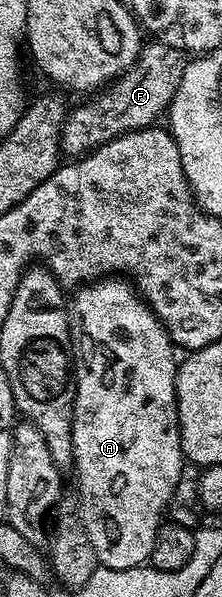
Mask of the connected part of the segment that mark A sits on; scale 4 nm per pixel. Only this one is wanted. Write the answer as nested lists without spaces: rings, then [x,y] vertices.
[[[108,277],[81,286],[71,296],[70,311],[80,318],[80,324],[74,327],[74,378],[76,380],[76,396],[72,410],[72,441],[74,443],[74,475],[80,478],[80,511],[78,518],[84,524],[90,537],[90,545],[94,545],[94,553],[101,565],[144,565],[152,558],[154,541],[162,526],[162,516],[171,504],[172,494],[178,485],[180,475],[186,470],[184,451],[180,448],[180,422],[176,408],[176,369],[178,355],[174,350],[168,331],[161,325],[160,319],[152,314],[148,304],[140,297],[139,291],[131,282],[121,281],[116,277]]]

